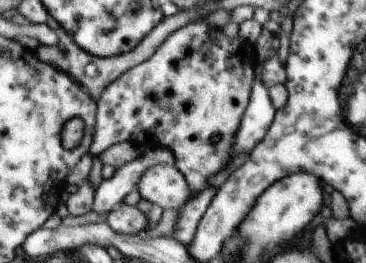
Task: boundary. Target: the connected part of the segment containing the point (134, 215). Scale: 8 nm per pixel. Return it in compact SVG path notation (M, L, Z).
M123 203L110 211L107 223L116 234L126 234L126 236L143 235L146 229L151 228L147 215L141 212L136 205L128 206Z

